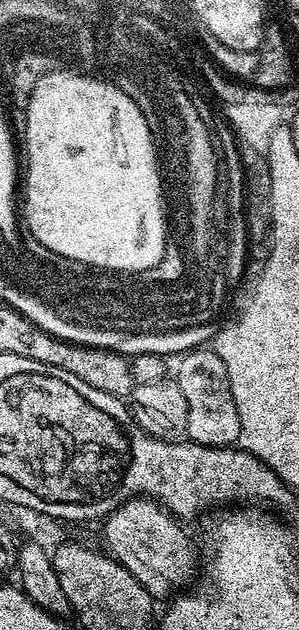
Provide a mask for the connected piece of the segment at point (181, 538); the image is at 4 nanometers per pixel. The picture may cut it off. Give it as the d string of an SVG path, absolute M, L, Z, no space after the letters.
M147 496L127 499L101 522L106 553L120 562L155 600L170 599L176 593L175 586L185 585L195 574L191 542L178 525L182 526L158 502Z

